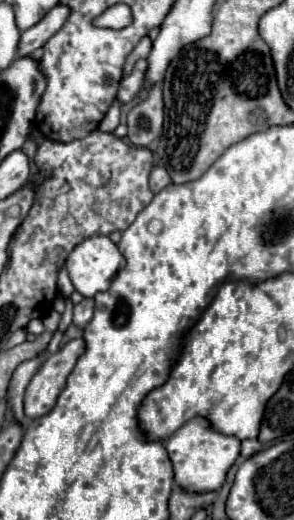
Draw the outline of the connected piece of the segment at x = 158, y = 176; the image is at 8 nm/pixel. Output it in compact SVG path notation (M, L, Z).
M154 167L152 173L150 173L150 189L154 193L162 191L166 185L170 185L170 175L166 173L164 167Z

